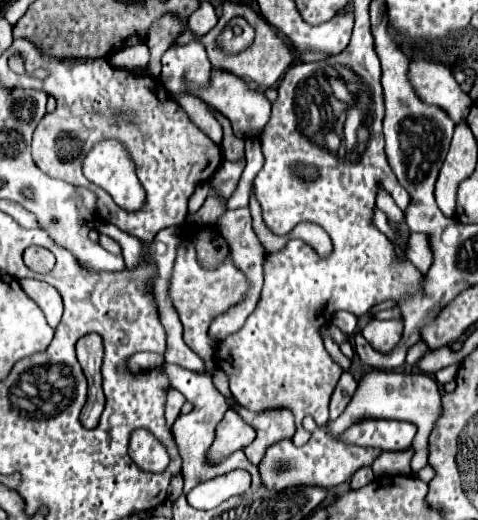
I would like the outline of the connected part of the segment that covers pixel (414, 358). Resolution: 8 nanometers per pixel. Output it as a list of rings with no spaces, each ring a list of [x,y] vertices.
[[[425,341],[415,343],[415,345],[407,351],[407,363],[409,363],[409,365],[417,365],[417,361],[419,361],[419,359],[423,357],[423,353],[427,353],[427,351],[431,351],[431,349],[427,347]]]

